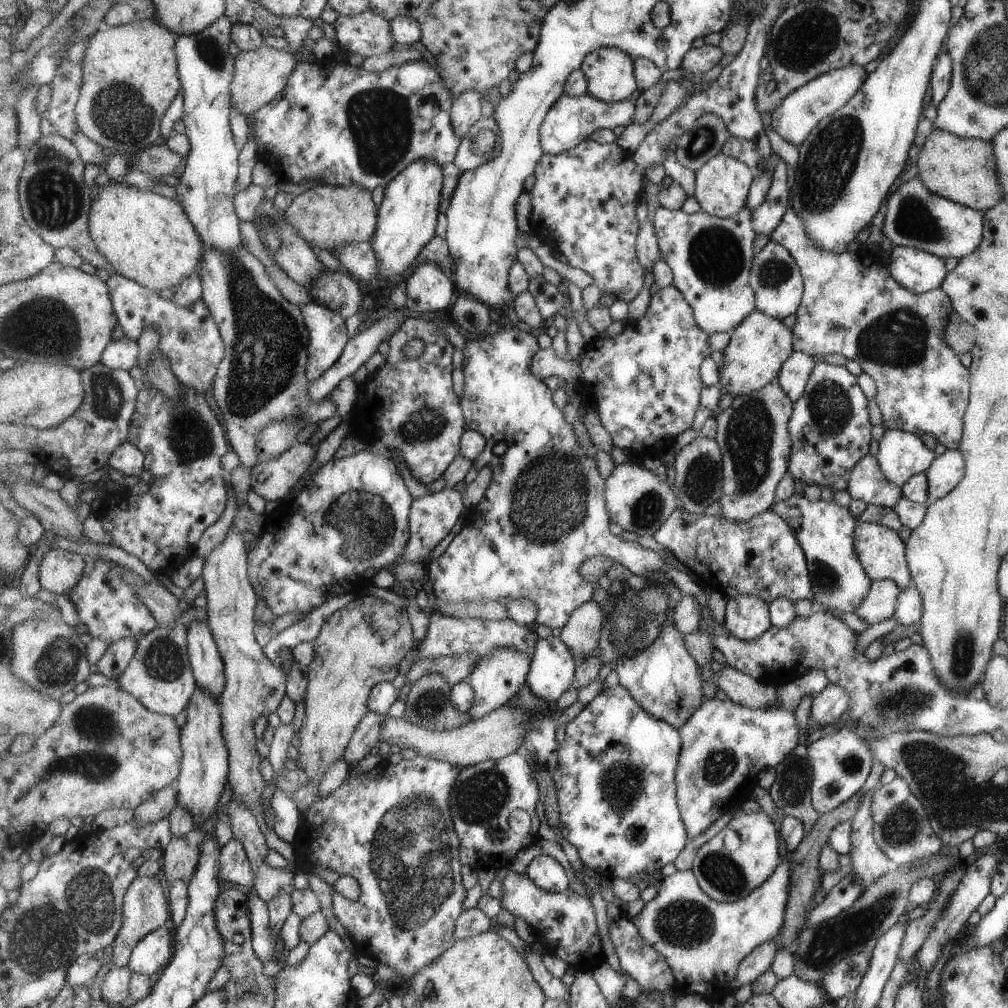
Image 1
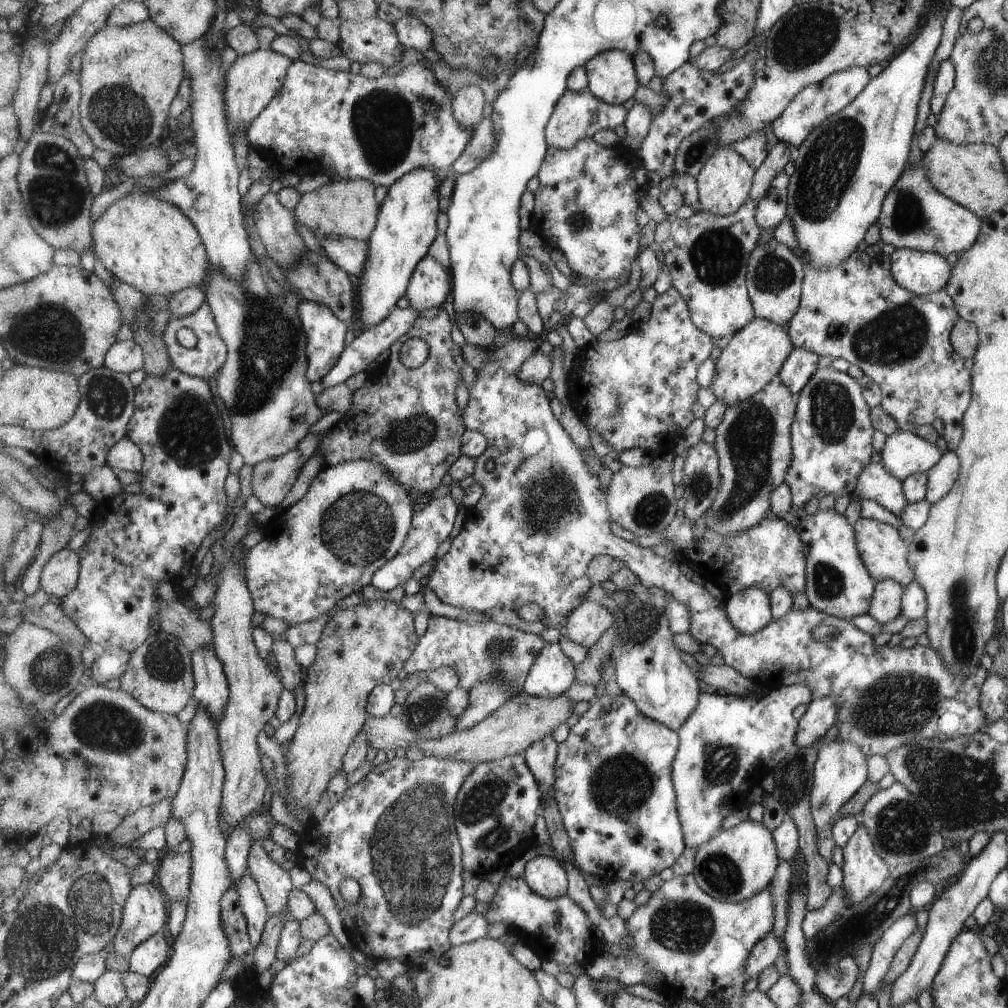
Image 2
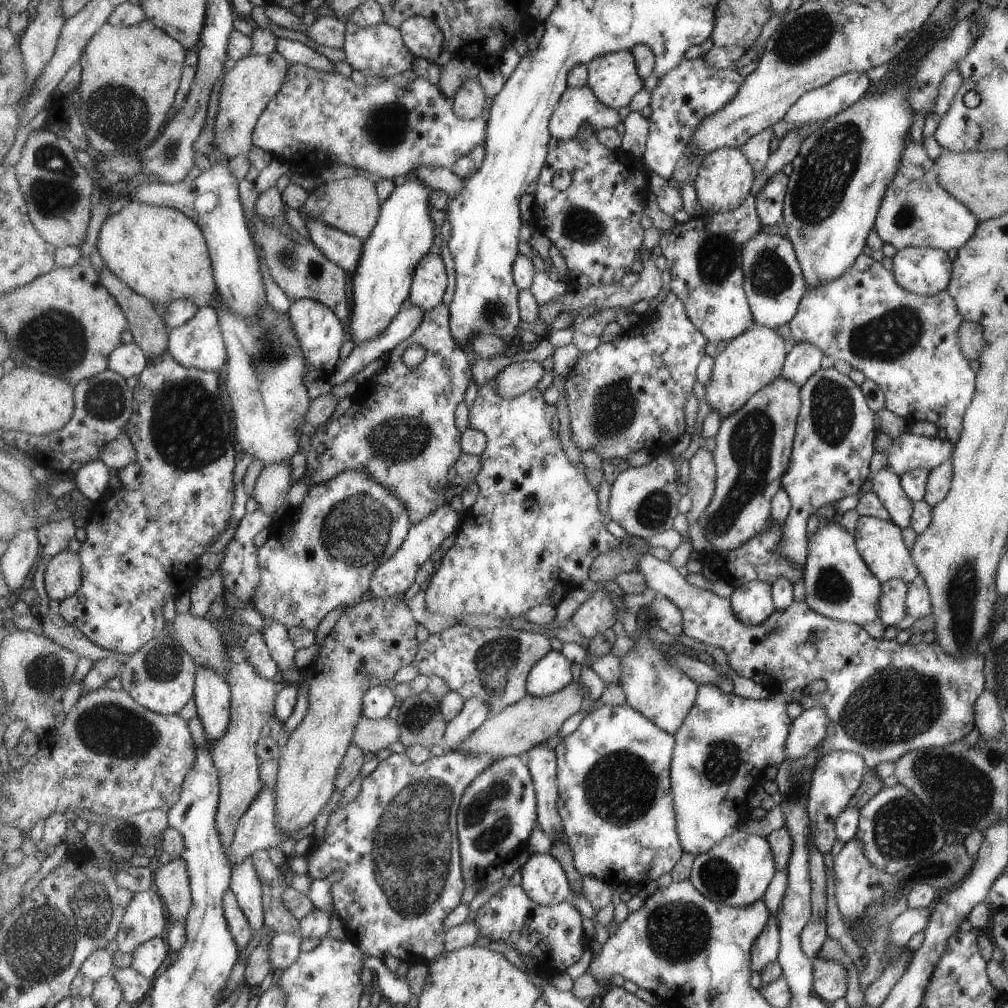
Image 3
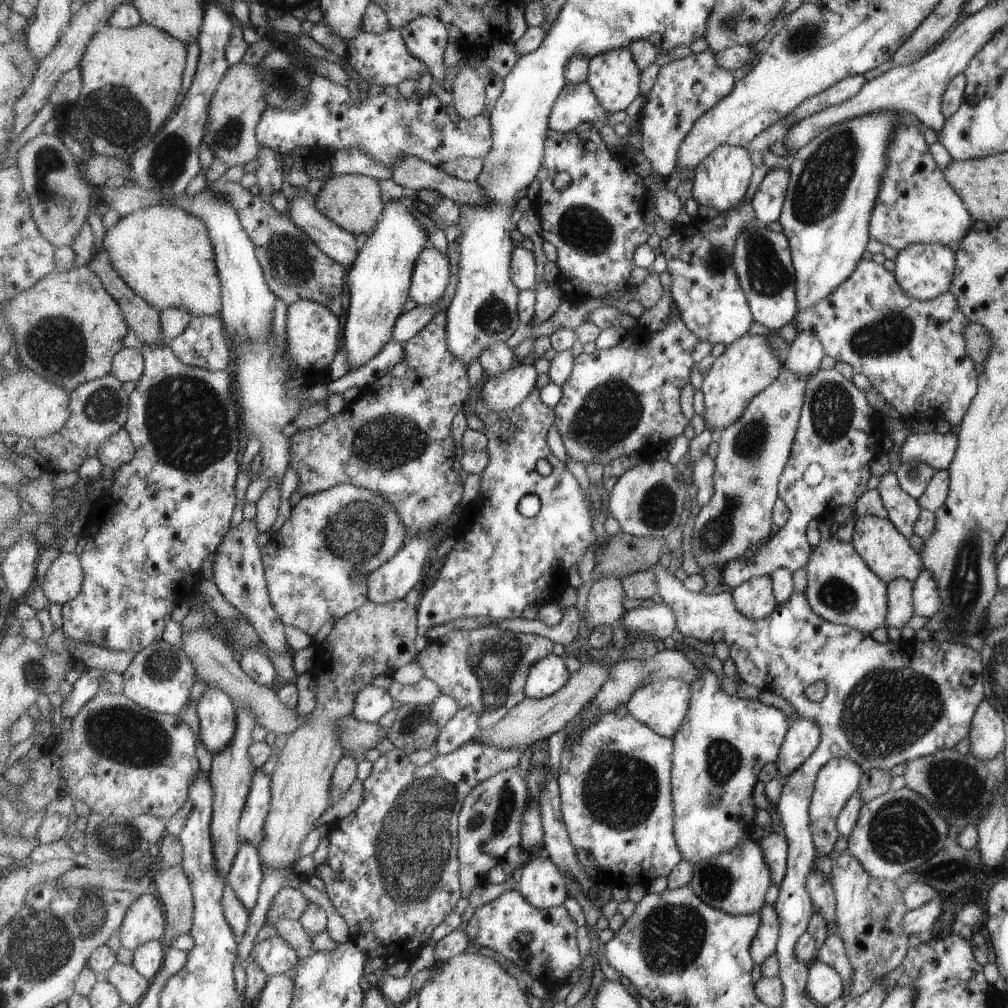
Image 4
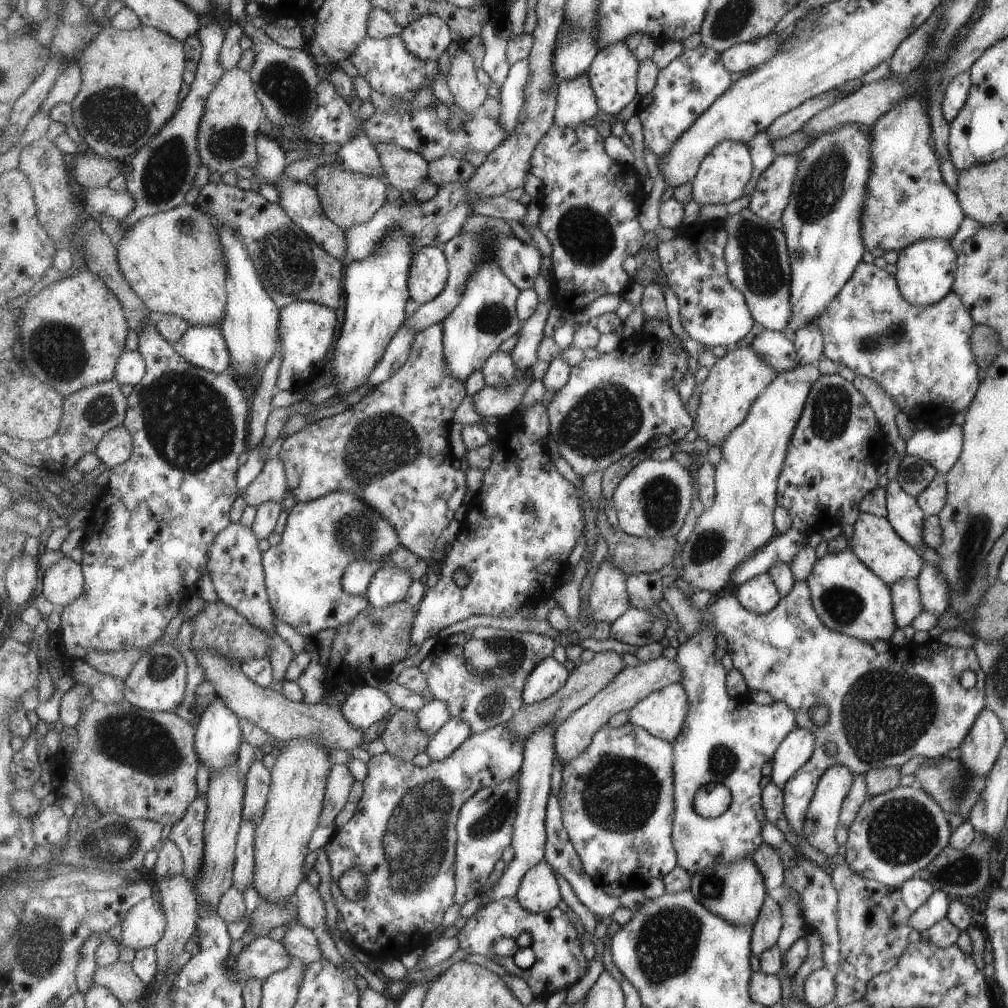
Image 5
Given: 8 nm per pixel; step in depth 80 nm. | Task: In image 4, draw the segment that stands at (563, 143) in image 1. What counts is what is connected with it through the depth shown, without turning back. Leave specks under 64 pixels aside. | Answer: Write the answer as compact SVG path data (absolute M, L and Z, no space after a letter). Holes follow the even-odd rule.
M588 80L579 84L567 83L566 88L563 89L562 93L558 96L558 100L550 114L550 130L559 133L570 133L575 130L579 124L583 124L583 122L589 122L601 127L605 125L604 120L605 116L607 116L607 112L608 111L603 108L602 102L599 102L598 96L595 94Z

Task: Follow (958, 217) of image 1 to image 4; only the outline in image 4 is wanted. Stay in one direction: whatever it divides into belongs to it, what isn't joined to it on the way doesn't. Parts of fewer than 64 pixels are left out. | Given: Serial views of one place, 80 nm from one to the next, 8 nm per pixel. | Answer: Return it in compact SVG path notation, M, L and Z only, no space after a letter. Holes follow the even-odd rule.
M897 113L898 130L889 148L889 166L881 180L877 202L870 214L869 235L883 246L901 250L909 244L941 243L947 246L959 242L970 230L970 214L958 194L946 184L937 170L923 134L917 128L917 118Z

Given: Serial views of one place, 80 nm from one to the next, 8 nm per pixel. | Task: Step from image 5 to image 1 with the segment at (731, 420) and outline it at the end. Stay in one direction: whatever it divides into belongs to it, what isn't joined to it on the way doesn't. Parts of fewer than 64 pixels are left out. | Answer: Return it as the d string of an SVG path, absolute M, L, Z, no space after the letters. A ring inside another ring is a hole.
M759 310L751 313L749 317L743 320L737 329L733 330L732 342L723 352L722 365L720 366L720 384L723 392L729 392L733 398L748 395L755 391L760 391L769 383L776 381L778 370L783 361L790 356L791 339L793 335L791 330L787 330L779 319L773 318Z

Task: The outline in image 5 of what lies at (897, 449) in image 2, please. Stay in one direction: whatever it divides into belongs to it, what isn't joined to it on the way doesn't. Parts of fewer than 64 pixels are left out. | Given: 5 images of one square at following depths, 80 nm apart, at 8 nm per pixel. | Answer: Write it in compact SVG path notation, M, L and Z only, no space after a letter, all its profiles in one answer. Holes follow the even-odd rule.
M950 424L937 431L935 426L915 430L905 441L905 455L922 458L937 473L946 473L958 460L963 445L961 426Z

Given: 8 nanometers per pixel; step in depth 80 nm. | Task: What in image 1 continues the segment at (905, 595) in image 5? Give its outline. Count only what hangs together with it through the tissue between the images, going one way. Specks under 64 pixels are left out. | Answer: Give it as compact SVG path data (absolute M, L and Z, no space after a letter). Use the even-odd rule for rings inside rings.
M892 580L871 581L868 593L854 613L869 625L885 621L893 616L899 594L901 588Z

